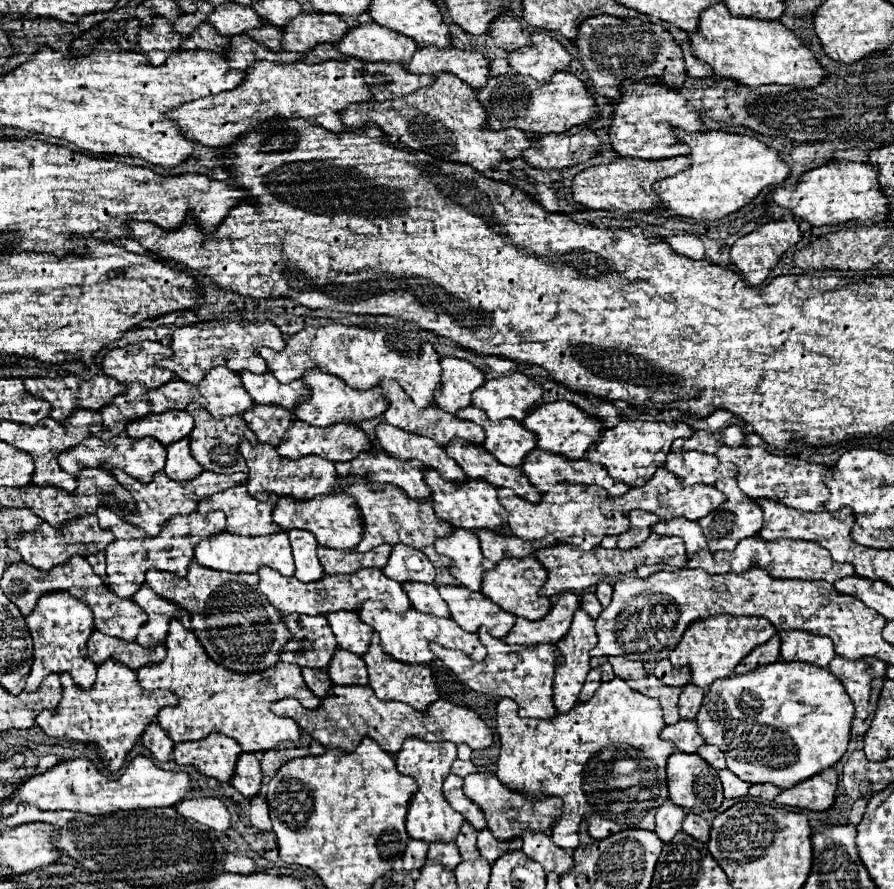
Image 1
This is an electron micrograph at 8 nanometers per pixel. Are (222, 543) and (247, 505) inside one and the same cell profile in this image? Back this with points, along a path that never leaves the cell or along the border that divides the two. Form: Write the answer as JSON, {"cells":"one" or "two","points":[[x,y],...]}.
{"cells":"two","points":[[228,530],[230,533],[245,536],[266,536],[272,535],[272,533],[279,533],[283,530]]}

